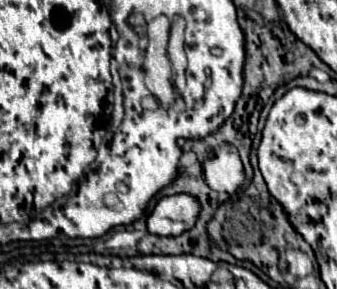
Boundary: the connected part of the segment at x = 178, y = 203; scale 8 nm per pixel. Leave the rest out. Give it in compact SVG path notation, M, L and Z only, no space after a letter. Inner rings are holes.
M188 194L164 196L156 202L154 210L146 218L146 228L150 234L158 236L178 236L190 230L198 218L198 200Z

